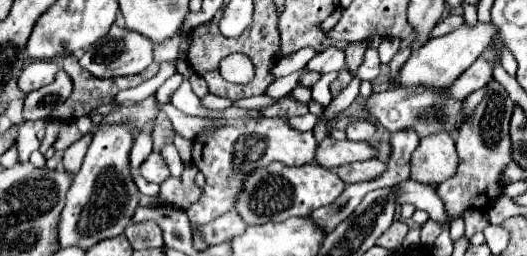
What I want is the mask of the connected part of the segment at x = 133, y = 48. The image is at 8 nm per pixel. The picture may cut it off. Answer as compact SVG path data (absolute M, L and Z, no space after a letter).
M117 23L111 25L109 33L101 37L95 45L91 45L85 55L79 59L81 67L87 69L91 75L107 79L107 77L119 77L119 75L135 75L145 71L153 63L153 41L139 35L137 31L129 31L119 27Z

